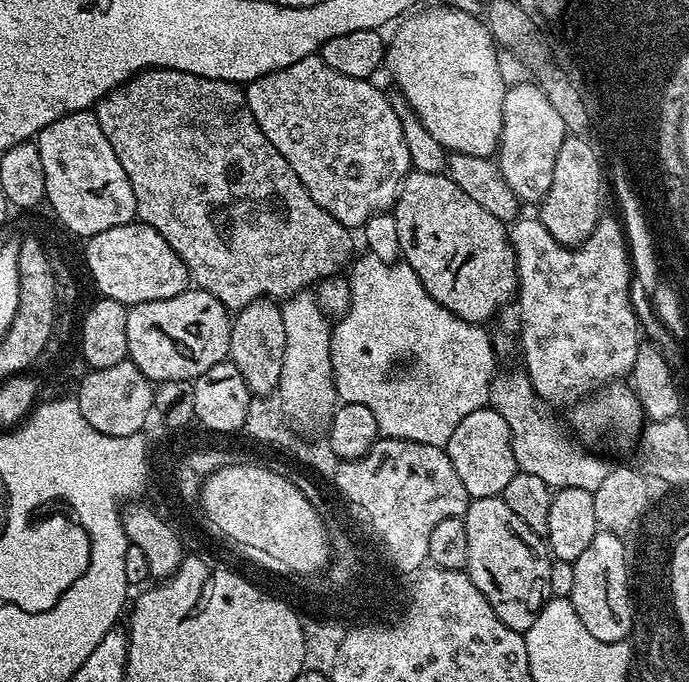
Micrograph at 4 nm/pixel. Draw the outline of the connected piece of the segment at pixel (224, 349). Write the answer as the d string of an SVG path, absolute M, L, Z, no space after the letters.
M195 286L182 294L174 294L174 298L133 304L126 318L128 359L153 382L195 382L210 366L218 366L229 359L232 321L230 310L222 306L214 294Z

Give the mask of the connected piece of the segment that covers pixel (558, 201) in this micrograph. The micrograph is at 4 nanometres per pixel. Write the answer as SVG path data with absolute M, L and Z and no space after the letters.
M569 134L558 149L558 158L554 158L554 178L550 178L550 190L546 190L538 205L538 219L559 244L568 248L579 248L590 234L594 234L596 223L600 221L606 176L600 173L599 158L591 139Z

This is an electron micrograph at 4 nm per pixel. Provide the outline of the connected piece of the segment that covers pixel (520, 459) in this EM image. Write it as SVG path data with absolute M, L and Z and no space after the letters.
M523 373L495 375L489 388L487 405L502 418L511 432L511 450L517 469L526 474L537 475L549 488L559 490L572 488L593 492L606 478L609 461L587 454L585 447L573 440L571 433L558 424L550 414L551 407L533 389L532 381Z

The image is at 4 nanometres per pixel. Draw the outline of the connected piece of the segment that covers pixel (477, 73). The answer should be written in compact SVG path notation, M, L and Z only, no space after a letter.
M422 8L401 19L400 29L387 41L386 72L388 68L393 82L400 87L397 88L399 95L445 150L491 157L500 147L506 91L504 76L500 73L500 56L496 53L498 44L481 17L479 20L460 8Z

